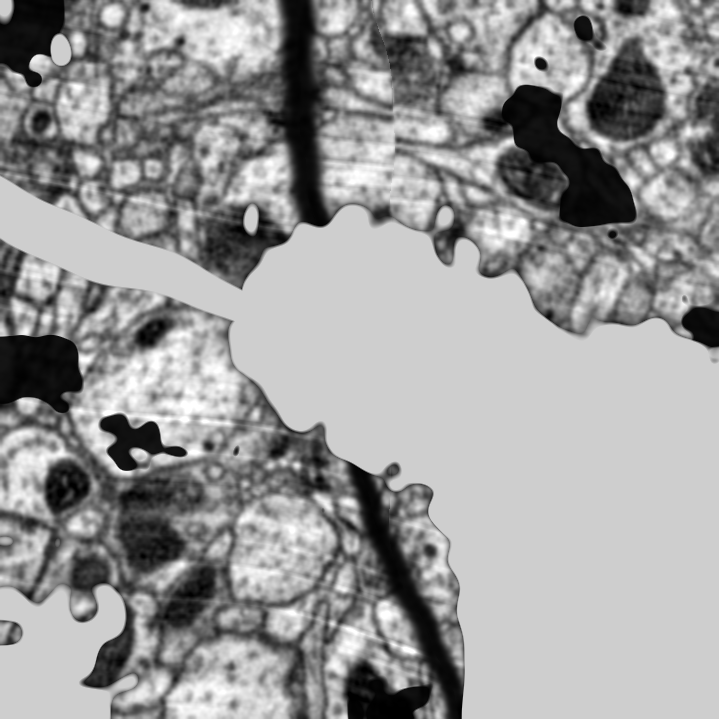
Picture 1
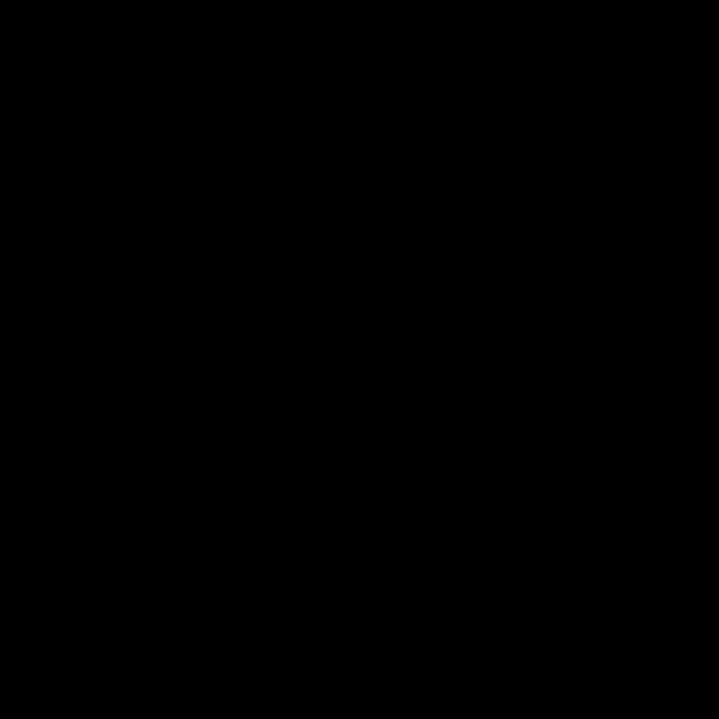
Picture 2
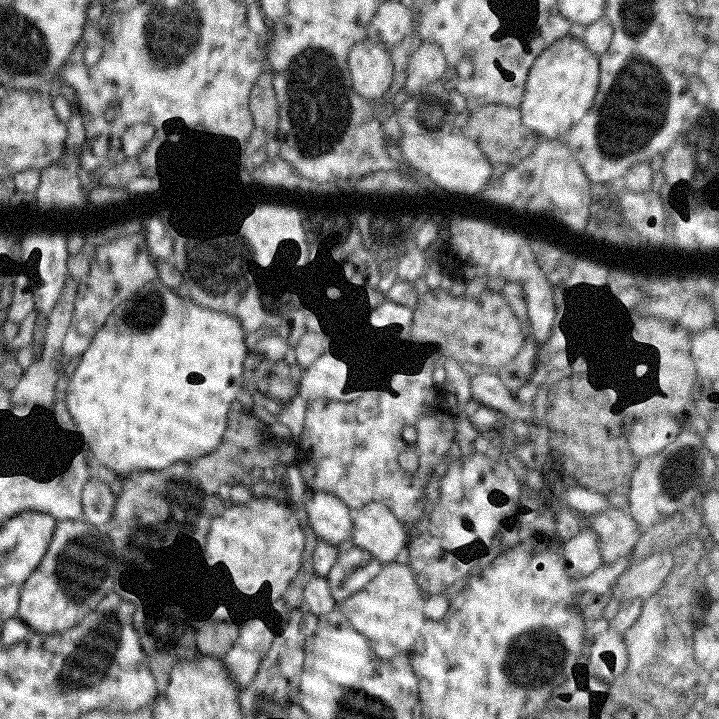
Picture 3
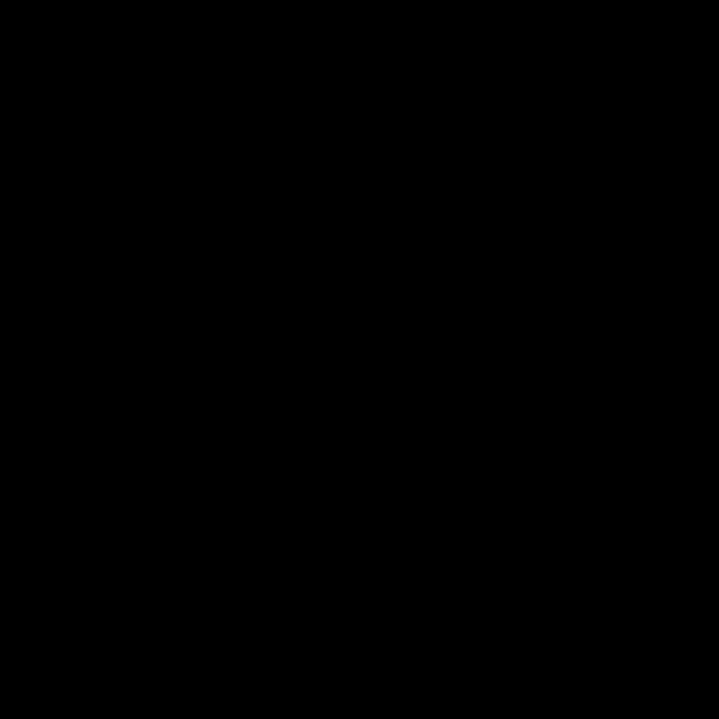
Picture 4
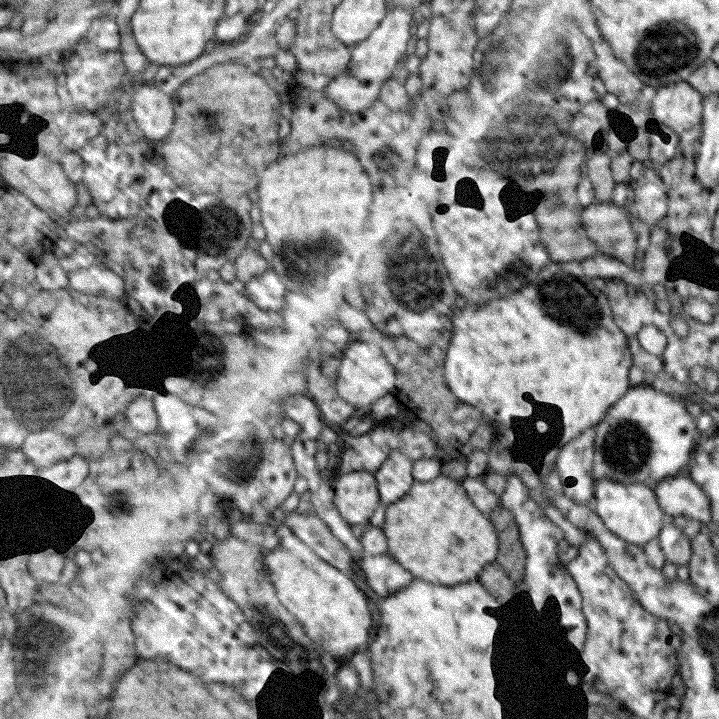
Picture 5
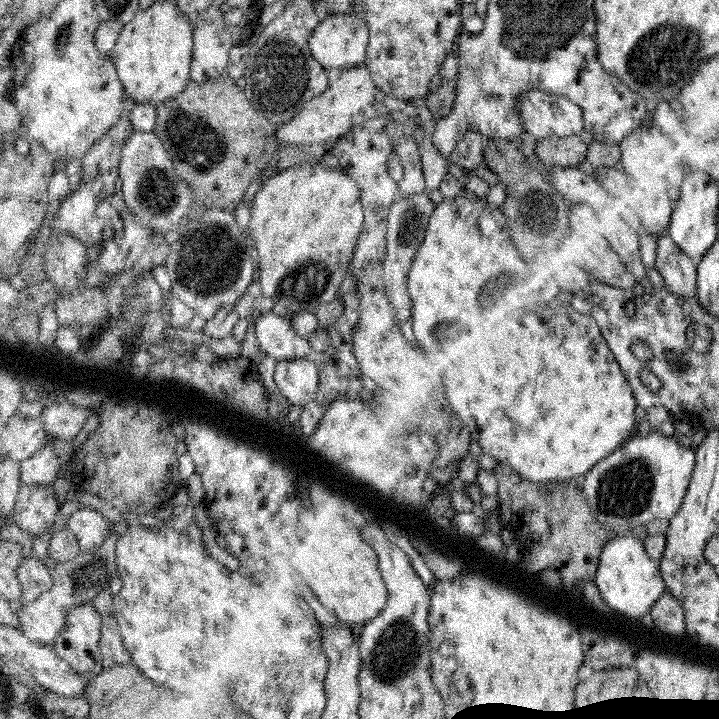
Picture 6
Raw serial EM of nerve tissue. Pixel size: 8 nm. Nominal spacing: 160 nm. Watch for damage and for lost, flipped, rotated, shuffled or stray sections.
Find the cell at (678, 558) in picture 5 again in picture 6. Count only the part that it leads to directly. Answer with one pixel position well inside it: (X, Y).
(669, 614)

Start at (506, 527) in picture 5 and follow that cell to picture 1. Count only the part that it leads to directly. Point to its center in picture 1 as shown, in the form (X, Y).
(186, 606)

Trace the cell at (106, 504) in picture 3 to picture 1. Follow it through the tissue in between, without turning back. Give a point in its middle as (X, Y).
(82, 524)

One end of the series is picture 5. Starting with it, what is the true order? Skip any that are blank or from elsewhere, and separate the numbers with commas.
5, 6, 1, 3

